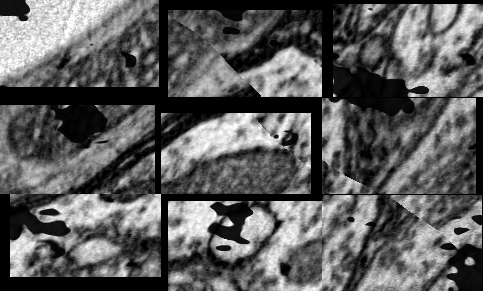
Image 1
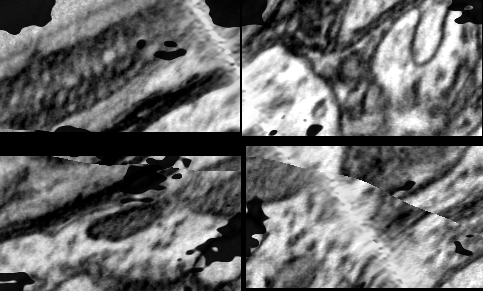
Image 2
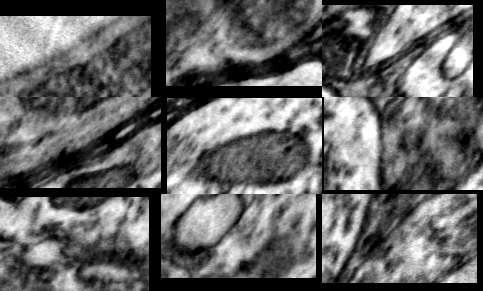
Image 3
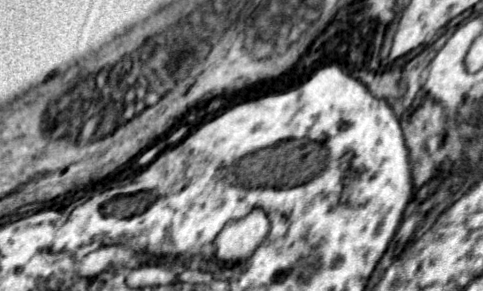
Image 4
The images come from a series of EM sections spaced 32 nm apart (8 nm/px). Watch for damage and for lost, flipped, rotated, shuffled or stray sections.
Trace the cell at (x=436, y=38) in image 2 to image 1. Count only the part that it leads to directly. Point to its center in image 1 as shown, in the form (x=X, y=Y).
(x=445, y=9)

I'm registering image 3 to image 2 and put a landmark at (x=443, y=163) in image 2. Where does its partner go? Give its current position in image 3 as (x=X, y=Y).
(x=464, y=168)

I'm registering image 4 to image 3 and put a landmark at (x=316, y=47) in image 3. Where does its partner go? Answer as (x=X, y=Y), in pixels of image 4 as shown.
(x=331, y=48)

